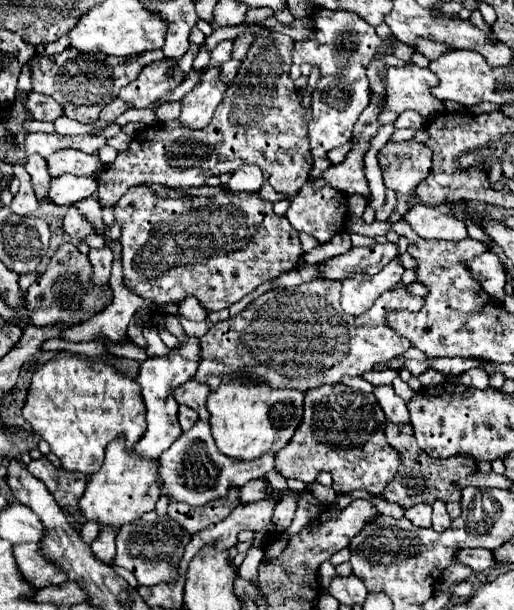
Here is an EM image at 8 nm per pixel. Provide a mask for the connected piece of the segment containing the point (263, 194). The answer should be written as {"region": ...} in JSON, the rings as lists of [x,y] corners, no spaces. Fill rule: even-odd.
{"region":[[[265,181],[265,184],[259,190],[259,192],[256,193],[261,199],[270,201],[272,203],[278,202],[280,200],[286,199],[286,197],[281,194],[276,192],[267,181]]]}

